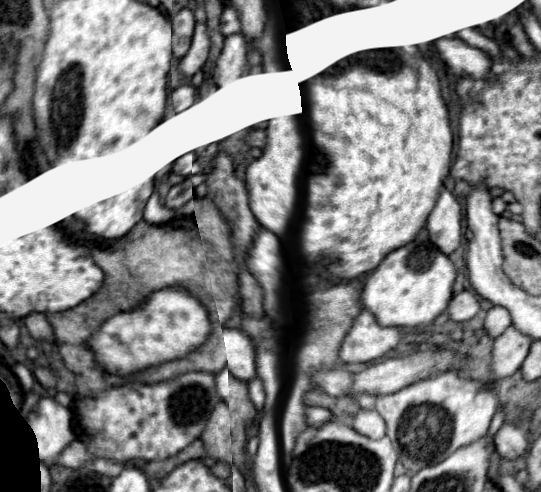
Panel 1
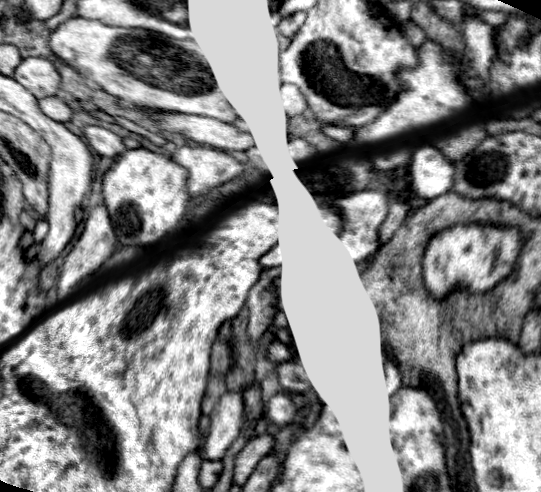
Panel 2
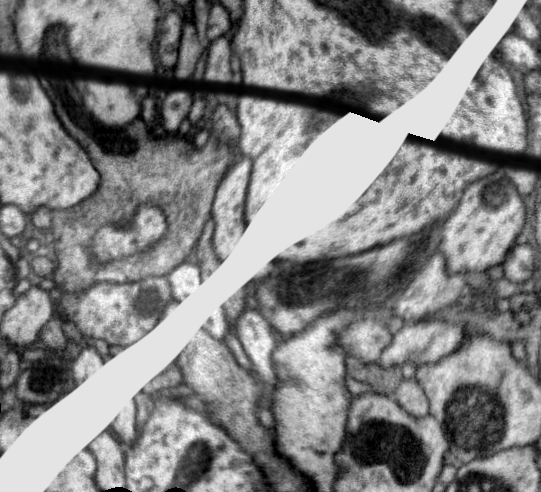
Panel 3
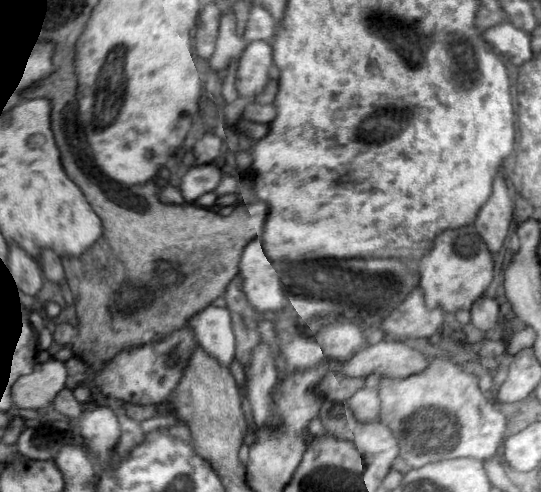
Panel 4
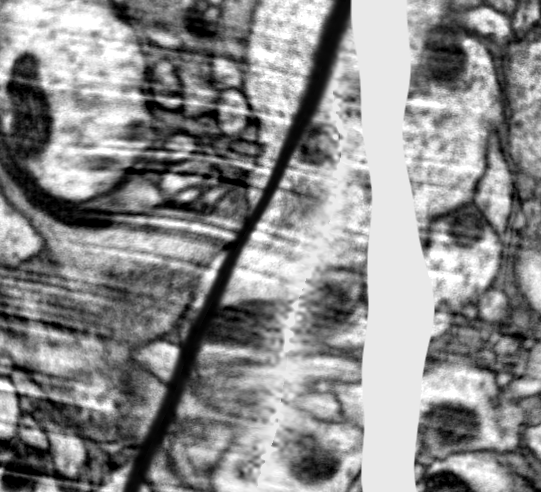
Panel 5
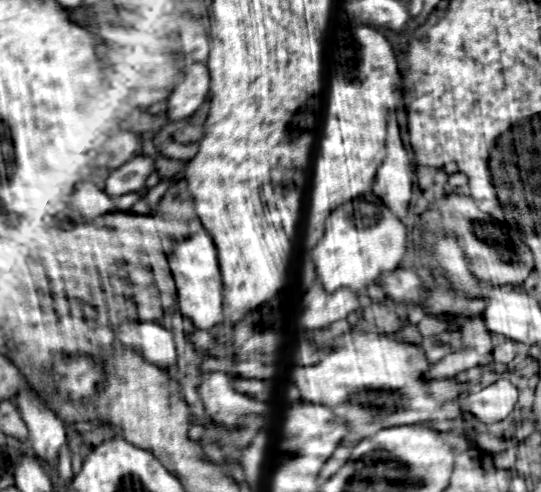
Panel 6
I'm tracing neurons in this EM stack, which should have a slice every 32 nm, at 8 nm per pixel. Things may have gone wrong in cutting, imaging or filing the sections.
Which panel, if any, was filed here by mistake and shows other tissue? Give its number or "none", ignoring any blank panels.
none

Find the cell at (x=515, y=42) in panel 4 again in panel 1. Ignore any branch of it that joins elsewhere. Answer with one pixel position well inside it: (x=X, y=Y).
(x=465, y=62)

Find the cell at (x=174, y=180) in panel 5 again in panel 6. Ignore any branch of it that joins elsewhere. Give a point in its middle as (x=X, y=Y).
(x=130, y=179)

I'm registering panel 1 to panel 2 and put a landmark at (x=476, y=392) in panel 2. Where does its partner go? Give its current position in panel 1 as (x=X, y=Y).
(x=69, y=269)

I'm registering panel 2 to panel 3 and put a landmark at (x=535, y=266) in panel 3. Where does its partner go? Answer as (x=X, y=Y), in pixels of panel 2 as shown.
(x=86, y=133)

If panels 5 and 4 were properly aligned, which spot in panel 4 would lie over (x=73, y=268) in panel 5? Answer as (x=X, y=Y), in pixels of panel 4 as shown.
(x=130, y=254)

